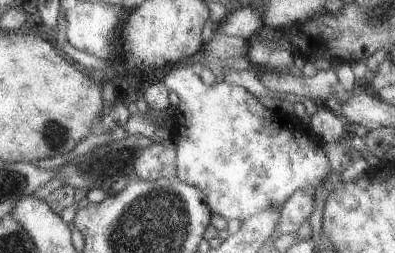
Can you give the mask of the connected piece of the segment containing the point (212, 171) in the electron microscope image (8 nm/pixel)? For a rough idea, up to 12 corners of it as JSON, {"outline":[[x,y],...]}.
{"outline":[[243,87],[177,94],[176,178],[209,211],[242,222],[312,194],[328,157],[300,115]]}

